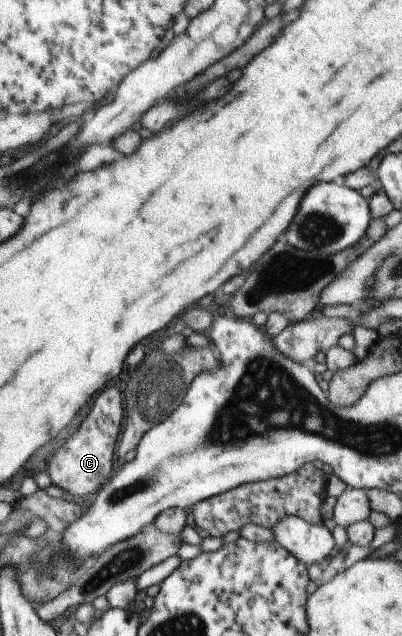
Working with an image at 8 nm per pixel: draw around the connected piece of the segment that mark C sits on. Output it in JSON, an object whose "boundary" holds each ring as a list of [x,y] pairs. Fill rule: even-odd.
{"boundary":[[[110,386],[102,390],[78,426],[78,430],[68,436],[68,440],[56,450],[48,464],[48,473],[52,485],[70,492],[72,496],[92,496],[102,488],[102,485],[113,475],[114,446],[122,426],[123,418],[122,396],[120,392]]]}

